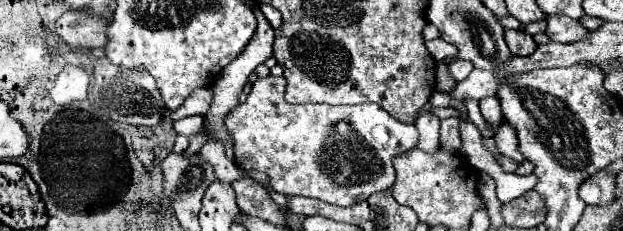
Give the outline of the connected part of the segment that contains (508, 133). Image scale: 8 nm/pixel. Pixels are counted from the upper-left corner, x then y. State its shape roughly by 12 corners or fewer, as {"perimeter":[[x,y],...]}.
{"perimeter":[[505,122],[495,134],[495,146],[503,156],[523,162],[517,132]]}

